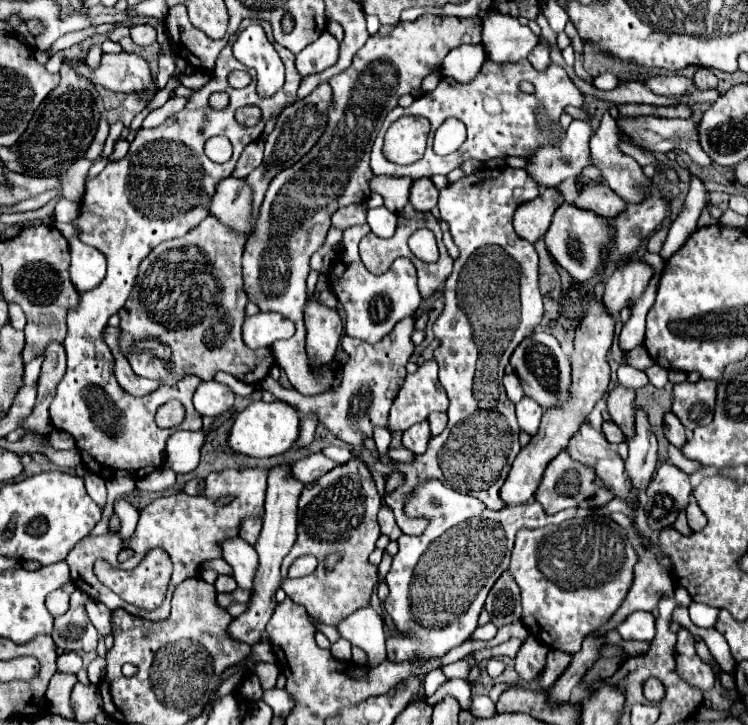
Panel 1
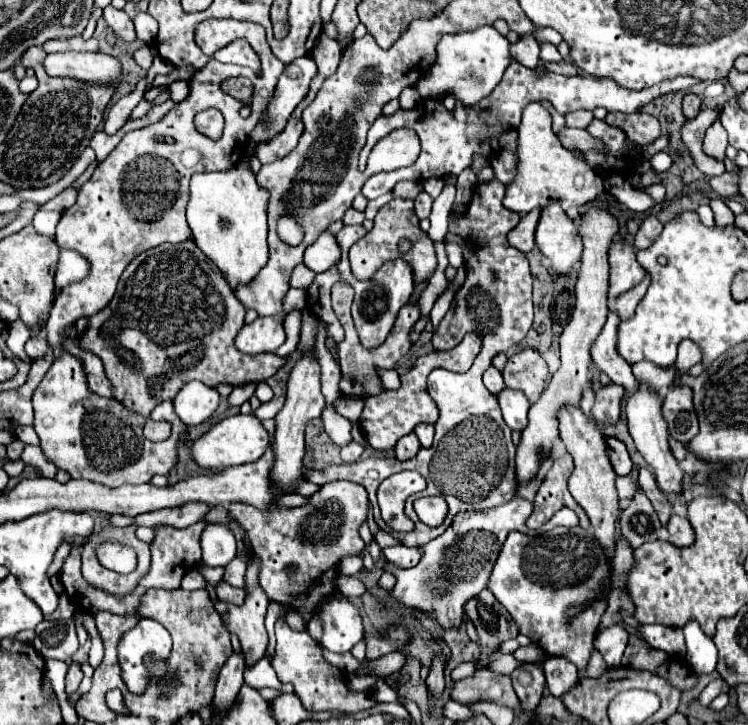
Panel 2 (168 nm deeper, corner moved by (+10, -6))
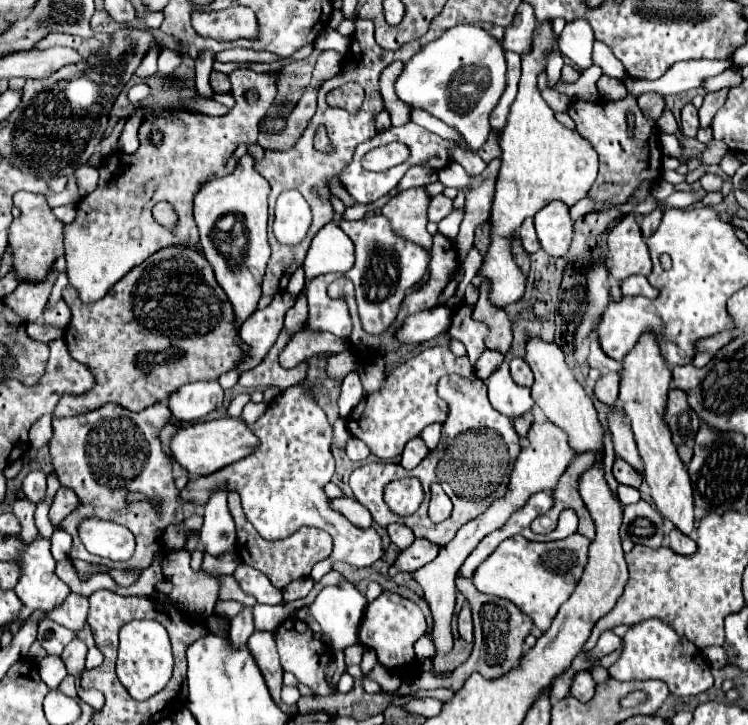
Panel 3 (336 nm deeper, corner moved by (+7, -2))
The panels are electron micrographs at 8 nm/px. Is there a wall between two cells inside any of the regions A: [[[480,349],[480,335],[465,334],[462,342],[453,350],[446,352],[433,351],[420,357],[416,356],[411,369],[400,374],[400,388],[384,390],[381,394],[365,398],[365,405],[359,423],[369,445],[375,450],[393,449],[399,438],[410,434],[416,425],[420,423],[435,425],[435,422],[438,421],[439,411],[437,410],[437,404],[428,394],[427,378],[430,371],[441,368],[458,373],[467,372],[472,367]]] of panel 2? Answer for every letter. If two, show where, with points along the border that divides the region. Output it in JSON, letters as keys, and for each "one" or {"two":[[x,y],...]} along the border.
{"A":"one"}

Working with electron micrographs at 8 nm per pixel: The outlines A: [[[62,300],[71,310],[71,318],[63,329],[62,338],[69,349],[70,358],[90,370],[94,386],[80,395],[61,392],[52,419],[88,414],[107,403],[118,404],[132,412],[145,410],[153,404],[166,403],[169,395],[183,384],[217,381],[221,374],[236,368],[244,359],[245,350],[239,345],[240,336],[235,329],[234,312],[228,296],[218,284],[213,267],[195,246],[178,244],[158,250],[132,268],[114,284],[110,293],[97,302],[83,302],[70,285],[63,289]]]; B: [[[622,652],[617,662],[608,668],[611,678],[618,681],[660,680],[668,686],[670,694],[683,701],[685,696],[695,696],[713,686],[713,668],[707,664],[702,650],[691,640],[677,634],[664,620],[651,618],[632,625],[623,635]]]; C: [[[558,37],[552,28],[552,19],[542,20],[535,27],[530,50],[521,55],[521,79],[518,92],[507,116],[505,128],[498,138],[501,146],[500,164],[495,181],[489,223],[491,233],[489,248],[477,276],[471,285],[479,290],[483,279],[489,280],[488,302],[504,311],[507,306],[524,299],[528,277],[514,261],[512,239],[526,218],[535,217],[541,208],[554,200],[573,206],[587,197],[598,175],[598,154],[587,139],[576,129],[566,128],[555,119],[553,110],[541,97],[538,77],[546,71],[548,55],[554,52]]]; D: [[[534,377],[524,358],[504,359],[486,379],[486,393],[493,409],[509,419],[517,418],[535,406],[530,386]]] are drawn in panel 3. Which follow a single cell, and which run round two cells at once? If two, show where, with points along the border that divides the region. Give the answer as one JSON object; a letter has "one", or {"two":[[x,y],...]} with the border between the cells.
{"A":"one","B":"one","C":"one","D":{"two":[[510,360],[509,372],[512,379],[518,385],[529,388]]}}

